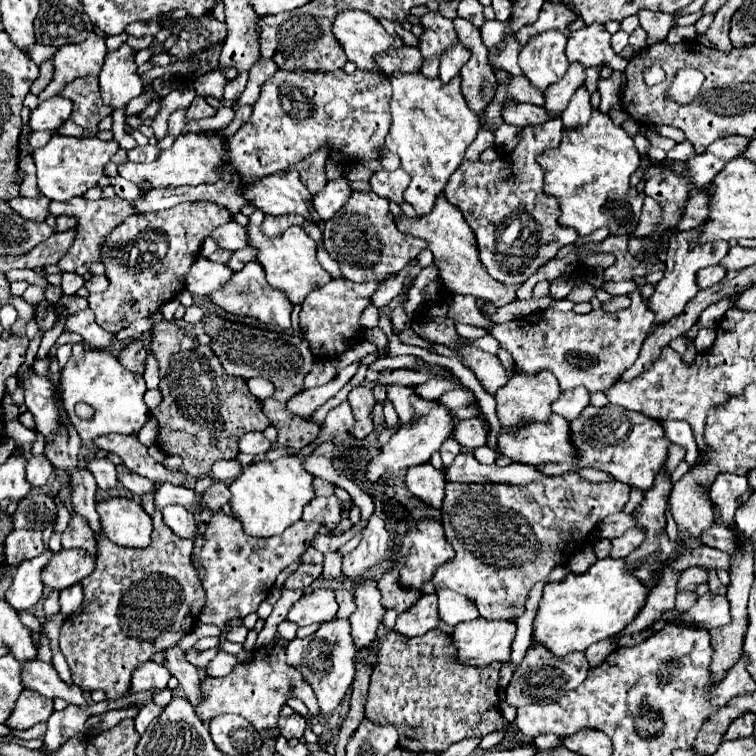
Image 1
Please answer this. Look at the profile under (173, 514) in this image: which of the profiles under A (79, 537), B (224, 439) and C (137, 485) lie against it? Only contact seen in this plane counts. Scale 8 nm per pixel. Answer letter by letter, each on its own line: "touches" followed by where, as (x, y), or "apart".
A: apart
B: apart
C: apart

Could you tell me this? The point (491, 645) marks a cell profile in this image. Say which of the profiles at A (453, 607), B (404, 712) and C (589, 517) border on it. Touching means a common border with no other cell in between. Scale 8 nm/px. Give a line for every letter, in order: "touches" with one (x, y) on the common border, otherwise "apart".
A: touches (466, 620)
B: touches (466, 663)
C: touches (496, 619)

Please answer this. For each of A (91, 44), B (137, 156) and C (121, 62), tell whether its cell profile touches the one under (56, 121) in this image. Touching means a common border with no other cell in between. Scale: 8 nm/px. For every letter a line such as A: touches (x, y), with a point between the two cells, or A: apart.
A: touches (50, 97)
B: apart
C: apart

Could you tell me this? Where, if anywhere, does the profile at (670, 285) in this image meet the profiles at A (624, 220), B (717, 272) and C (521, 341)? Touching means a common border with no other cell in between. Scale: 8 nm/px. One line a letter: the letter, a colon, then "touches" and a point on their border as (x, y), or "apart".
A: apart
B: touches (699, 270)
C: touches (653, 313)

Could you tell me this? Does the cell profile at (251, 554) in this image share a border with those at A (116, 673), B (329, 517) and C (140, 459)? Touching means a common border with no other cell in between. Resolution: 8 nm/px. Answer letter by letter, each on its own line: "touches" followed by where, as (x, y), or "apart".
A: touches (201, 587)
B: touches (311, 521)
C: apart

